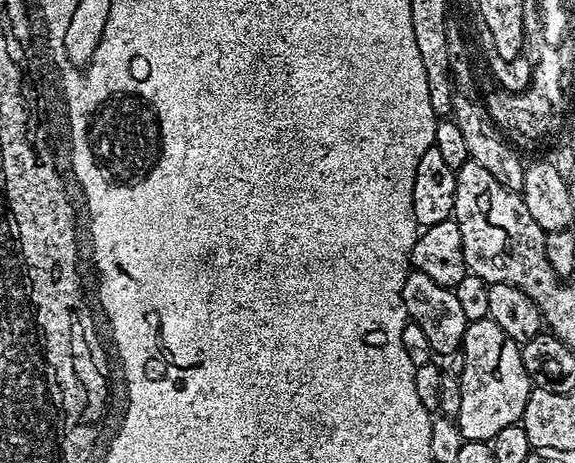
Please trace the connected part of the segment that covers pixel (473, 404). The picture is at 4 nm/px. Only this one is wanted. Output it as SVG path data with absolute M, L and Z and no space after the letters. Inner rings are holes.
M476 319L467 324L462 340L464 371L458 378L460 411L456 418L463 441L491 441L504 427L521 422L532 388L528 371L524 371L519 342L504 335L491 319Z

